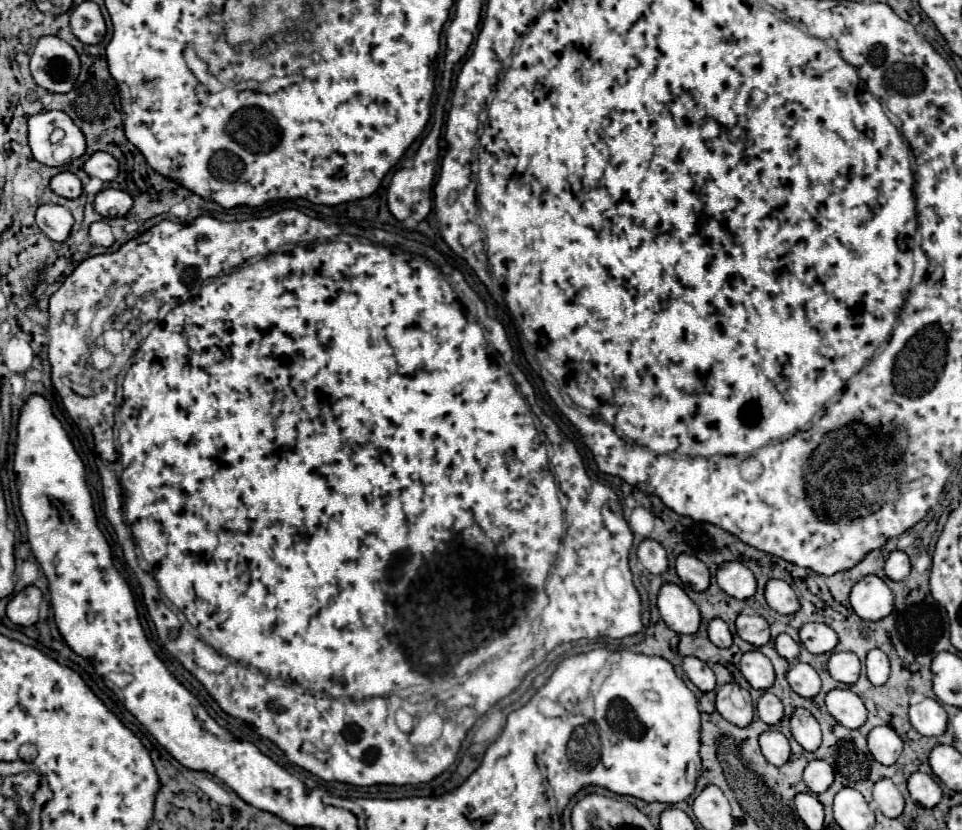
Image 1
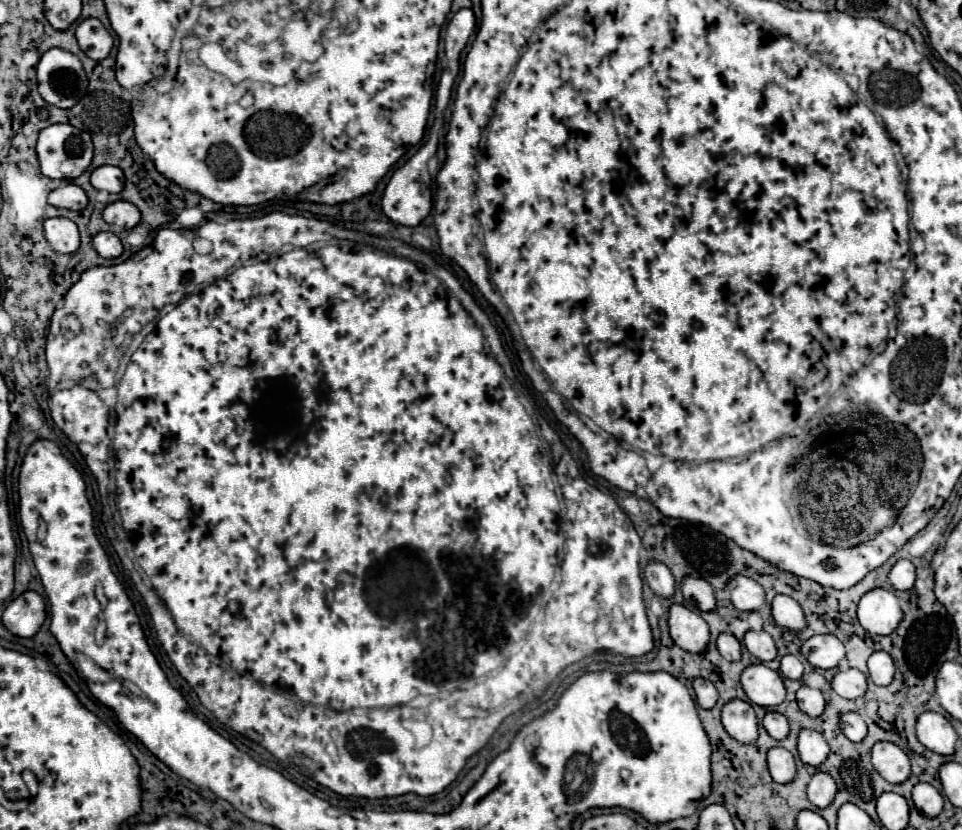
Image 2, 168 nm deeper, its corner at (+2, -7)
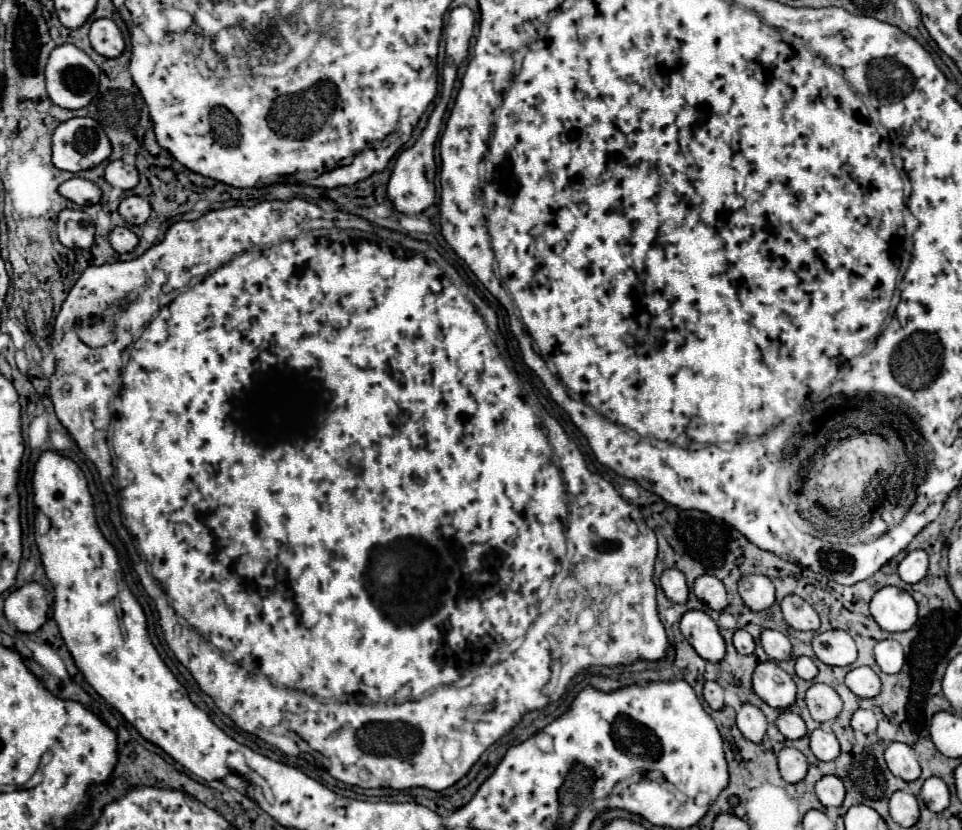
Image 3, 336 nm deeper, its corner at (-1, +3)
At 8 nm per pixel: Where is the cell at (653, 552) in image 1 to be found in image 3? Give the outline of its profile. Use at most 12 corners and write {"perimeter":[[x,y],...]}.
{"perimeter":[[666,570],[660,578],[668,600],[686,604],[688,586],[680,570]]}

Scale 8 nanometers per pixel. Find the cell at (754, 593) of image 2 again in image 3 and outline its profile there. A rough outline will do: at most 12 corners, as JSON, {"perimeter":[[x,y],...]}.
{"perimeter":[[744,576],[738,592],[754,612],[776,602],[774,584],[766,576]]}

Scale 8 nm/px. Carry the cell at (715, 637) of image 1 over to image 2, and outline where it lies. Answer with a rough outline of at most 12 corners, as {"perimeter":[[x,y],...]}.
{"perimeter":[[719,634],[717,650],[725,660],[741,660],[733,634]]}

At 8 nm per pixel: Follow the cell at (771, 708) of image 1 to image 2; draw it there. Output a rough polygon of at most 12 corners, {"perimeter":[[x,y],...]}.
{"perimeter":[[767,712],[763,726],[775,740],[789,734],[787,718],[781,712]]}

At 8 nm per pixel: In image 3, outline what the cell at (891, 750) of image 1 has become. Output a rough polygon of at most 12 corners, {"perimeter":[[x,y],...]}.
{"perimeter":[[888,744],[884,758],[894,776],[920,778],[916,752],[908,744]]}

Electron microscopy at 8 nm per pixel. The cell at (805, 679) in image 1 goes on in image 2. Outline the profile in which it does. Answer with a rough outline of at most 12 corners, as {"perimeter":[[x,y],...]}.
{"perimeter":[[805,684],[797,690],[799,708],[809,716],[825,710],[821,690]]}

